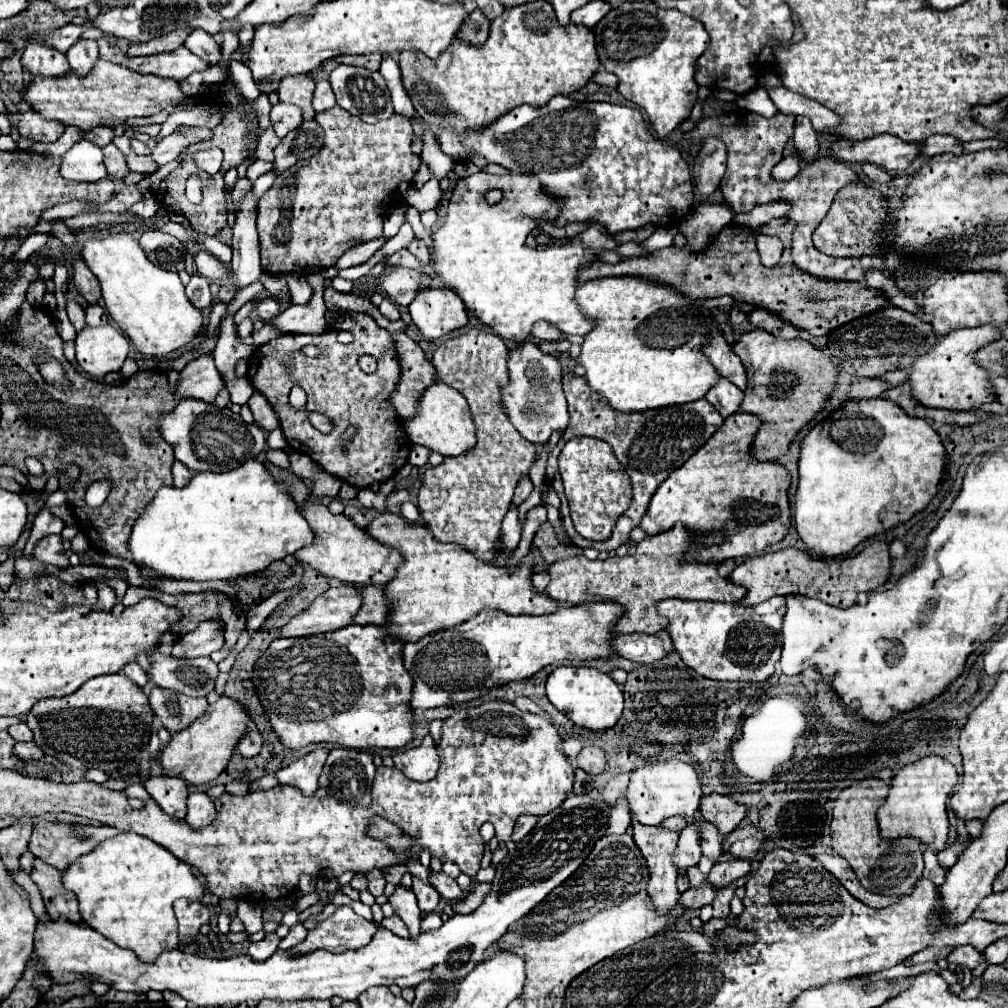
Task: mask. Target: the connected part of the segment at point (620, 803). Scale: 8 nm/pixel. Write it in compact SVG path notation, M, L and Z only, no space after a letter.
M623 796L617 798L615 806L611 806L611 818L609 818L609 834L623 834L631 824L629 806Z

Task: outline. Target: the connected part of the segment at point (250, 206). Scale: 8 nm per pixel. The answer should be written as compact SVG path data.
M247 194L243 202L239 204L239 214L237 214L237 220L233 226L233 238L231 238L233 260L229 268L231 268L235 292L257 282L263 276L263 268L259 264L259 242L257 242L257 232L255 232L255 216L257 216L257 206L251 194Z

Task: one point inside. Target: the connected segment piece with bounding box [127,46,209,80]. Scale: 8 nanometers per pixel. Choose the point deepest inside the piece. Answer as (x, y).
(178, 64)

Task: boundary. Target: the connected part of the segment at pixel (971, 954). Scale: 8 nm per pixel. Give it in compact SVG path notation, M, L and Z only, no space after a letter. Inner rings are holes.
M959 946L959 948L953 948L951 954L947 956L949 964L957 964L957 966L967 966L969 970L977 968L977 964L981 962L983 954L979 954L975 948L971 946Z

